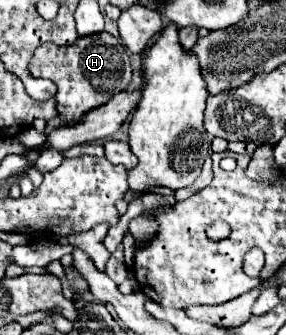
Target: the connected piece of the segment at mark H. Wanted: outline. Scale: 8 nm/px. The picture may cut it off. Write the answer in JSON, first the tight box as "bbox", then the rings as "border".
{"bbox":[29,32,131,122],"border":[[[109,32],[81,36],[71,46],[43,44],[35,50],[29,62],[29,72],[35,78],[47,78],[57,84],[57,110],[65,122],[77,122],[85,112],[105,104],[113,94],[125,90],[131,82],[127,48]]]}

